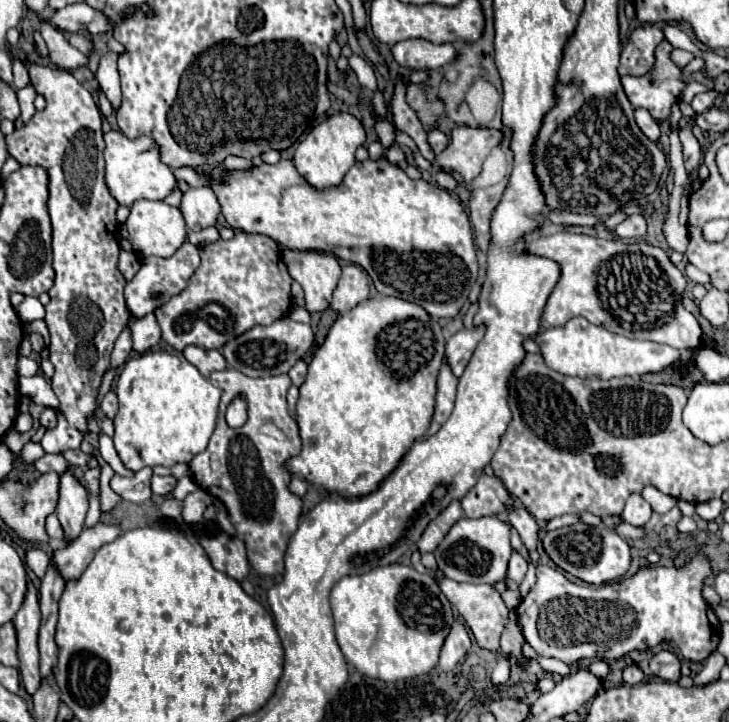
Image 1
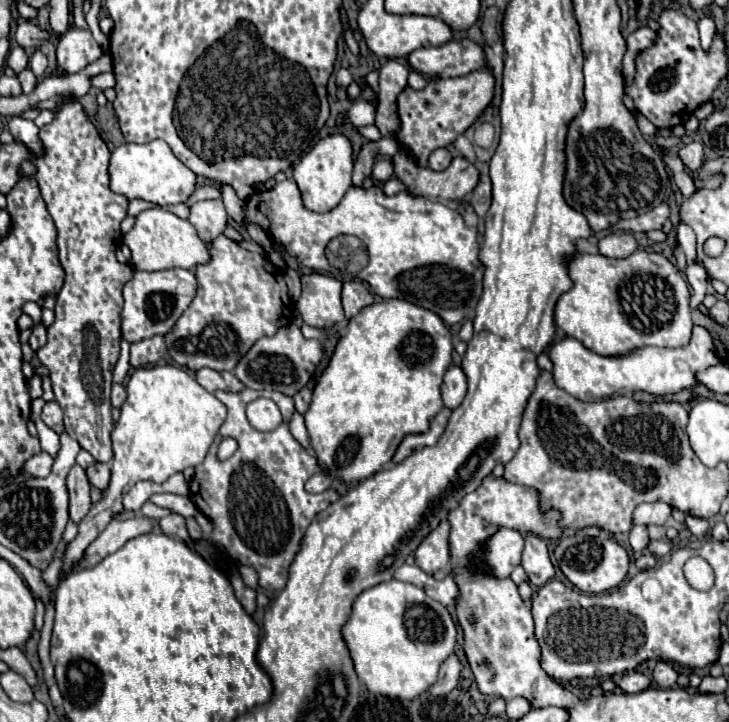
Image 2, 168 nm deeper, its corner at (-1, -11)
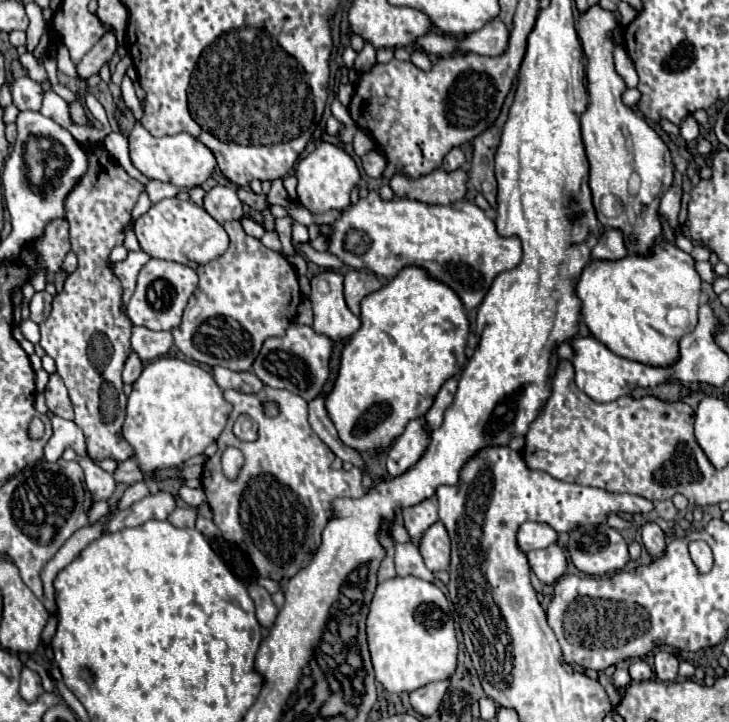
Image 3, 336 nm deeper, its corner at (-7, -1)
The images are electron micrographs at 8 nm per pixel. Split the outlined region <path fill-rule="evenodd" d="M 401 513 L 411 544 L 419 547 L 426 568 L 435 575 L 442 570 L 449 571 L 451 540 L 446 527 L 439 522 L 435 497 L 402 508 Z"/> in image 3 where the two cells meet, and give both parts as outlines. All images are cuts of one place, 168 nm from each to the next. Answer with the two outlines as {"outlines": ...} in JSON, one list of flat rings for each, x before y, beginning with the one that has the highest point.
{"outlines":[[[435,497,428,498,415,506,402,508,401,515,403,525,406,527,408,536,410,536,411,544,419,547,423,535,432,526,439,521,437,500]],[[442,522,432,524,423,535,419,544,426,568,435,575,442,570,449,571,451,563,451,540]]]}

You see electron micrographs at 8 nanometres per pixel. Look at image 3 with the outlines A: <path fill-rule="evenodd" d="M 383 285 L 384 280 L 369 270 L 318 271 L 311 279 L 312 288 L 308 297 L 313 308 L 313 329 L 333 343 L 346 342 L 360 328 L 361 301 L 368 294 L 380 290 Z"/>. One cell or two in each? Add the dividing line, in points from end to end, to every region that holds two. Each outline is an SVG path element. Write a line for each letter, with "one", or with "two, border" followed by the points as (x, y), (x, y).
A: two, border (344, 272), (342, 280), (343, 298), (347, 307), (358, 316)

